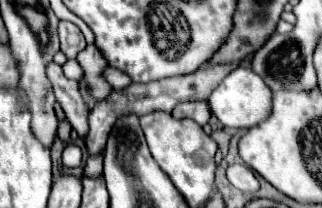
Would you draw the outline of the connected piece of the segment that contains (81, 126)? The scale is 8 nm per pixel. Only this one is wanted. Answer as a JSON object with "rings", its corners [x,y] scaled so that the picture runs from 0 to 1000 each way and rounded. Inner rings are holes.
{"rings":[[[168,298],[149,317],[149,375],[168,413],[174,481],[193,500],[193,519],[205,538],[211,587],[242,635],[242,654],[261,673],[261,654],[273,644],[273,519],[255,481],[242,385],[211,385],[193,346],[193,317],[180,317]]]}

